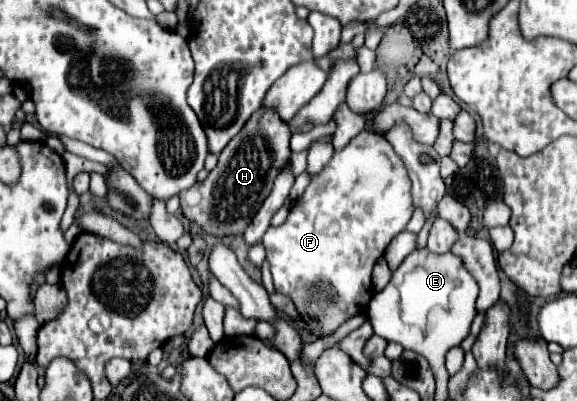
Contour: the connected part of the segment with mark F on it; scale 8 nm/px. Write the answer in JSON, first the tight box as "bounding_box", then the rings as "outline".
{"bounding_box":[263,132,411,336],"outline":[[[375,132],[357,134],[343,150],[333,152],[331,162],[319,174],[311,176],[303,196],[293,202],[285,224],[265,232],[263,246],[267,250],[275,290],[295,302],[313,334],[325,336],[335,332],[341,322],[359,314],[371,300],[373,266],[383,256],[389,242],[405,230],[411,214],[411,182],[393,146]]]}

